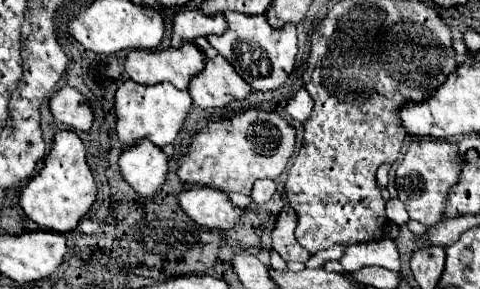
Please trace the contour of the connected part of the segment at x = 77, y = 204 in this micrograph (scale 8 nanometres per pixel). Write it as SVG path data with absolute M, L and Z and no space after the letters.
M56 131L52 149L44 161L44 169L20 189L22 211L42 229L66 233L80 223L82 215L92 207L94 199L96 183L90 167L86 165L86 149L80 137L74 131Z

